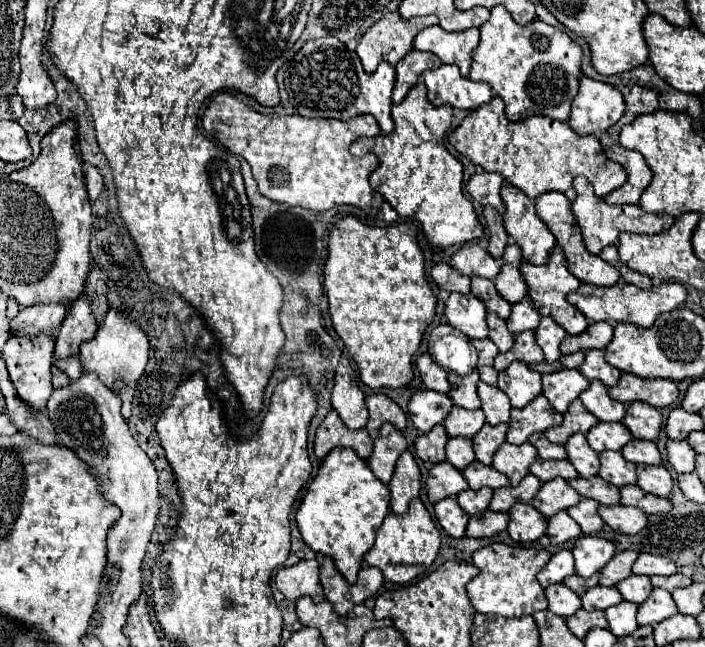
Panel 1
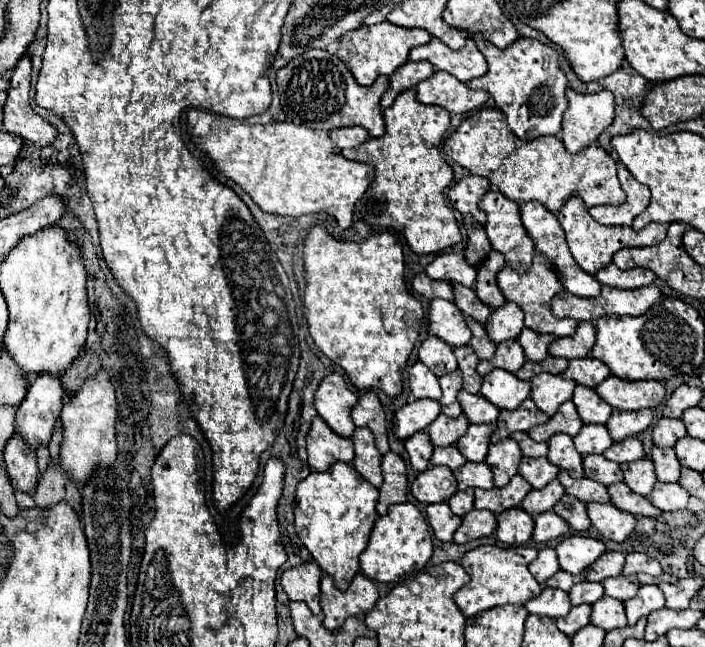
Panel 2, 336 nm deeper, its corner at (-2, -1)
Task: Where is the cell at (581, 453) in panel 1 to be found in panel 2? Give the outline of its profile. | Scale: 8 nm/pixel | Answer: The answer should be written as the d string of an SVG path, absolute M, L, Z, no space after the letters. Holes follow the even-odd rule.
M555 434L549 440L549 462L559 466L561 470L567 470L573 478L583 476L583 456L575 450L573 438L567 434Z

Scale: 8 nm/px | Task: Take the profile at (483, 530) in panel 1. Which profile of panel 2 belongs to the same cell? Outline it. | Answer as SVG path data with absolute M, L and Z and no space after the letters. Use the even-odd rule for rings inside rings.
M471 510L469 514L463 516L463 524L455 532L455 542L465 544L475 538L483 538L493 534L497 528L497 518L489 510Z

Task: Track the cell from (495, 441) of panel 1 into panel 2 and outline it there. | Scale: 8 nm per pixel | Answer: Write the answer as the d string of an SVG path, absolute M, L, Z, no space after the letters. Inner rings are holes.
M471 424L465 436L457 440L457 448L471 462L485 462L489 440L495 430L497 430L497 424L479 424L479 426Z

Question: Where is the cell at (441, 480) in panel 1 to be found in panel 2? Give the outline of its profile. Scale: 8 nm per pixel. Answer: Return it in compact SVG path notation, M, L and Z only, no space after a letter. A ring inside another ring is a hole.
M433 466L415 478L411 492L425 504L447 502L457 492L457 480L447 466Z

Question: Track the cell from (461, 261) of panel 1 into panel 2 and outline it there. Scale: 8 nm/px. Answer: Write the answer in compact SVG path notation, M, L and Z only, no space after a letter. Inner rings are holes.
M451 252L451 254L441 254L437 256L429 266L427 266L427 276L433 280L447 280L447 282L459 282L463 286L473 286L477 268L471 266L463 252Z

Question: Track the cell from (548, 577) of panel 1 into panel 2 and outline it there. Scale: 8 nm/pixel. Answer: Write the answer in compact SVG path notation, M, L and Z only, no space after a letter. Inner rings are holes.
M541 548L537 560L529 564L529 572L541 586L545 586L549 576L555 574L557 570L559 570L559 562L557 562L557 552L553 548Z

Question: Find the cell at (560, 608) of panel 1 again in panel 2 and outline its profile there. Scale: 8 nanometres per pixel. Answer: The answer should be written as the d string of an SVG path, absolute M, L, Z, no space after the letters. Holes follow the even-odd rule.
M545 586L541 596L529 600L525 604L525 608L531 612L531 614L539 614L539 616L547 616L547 618L561 618L561 616L567 616L569 610L571 610L571 600L569 600L569 594L559 590L559 588L549 588Z

